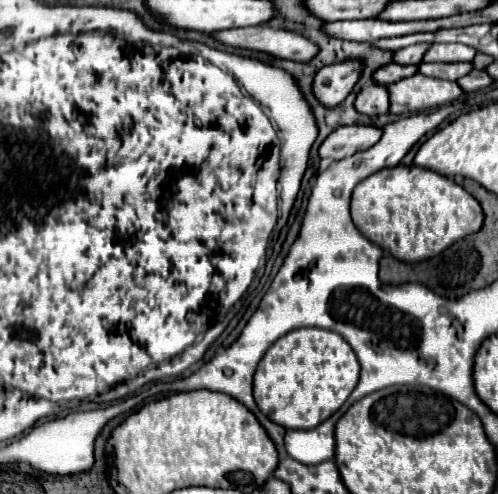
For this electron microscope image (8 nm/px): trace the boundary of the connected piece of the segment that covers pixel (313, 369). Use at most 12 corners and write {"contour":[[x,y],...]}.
{"contour":[[336,332],[278,338],[258,408],[310,430],[352,394],[360,364]]}

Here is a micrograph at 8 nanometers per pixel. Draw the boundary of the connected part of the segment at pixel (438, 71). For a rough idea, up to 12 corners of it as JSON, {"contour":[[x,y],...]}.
{"contour":[[472,62],[426,64],[418,72],[442,80],[460,80],[472,72]]}

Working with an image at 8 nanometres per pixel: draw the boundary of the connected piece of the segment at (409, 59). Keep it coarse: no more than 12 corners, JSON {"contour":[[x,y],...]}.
{"contour":[[428,44],[402,48],[394,54],[398,64],[420,64]]}

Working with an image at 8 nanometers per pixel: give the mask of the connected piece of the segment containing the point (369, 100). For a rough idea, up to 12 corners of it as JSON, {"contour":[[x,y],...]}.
{"contour":[[370,84],[354,106],[368,116],[388,114],[388,88]]}

